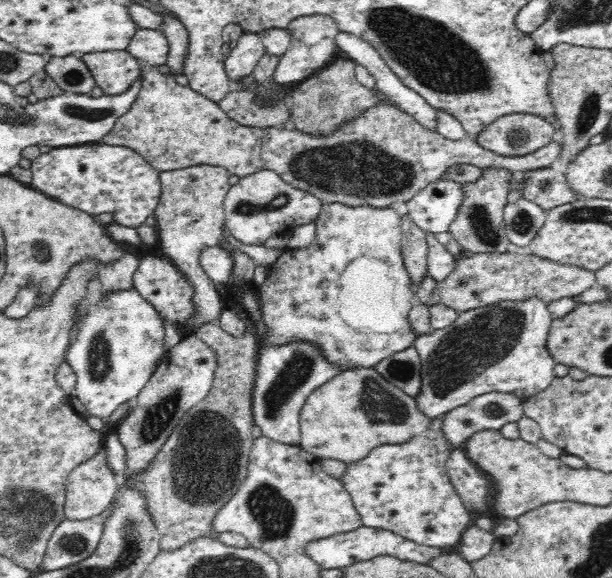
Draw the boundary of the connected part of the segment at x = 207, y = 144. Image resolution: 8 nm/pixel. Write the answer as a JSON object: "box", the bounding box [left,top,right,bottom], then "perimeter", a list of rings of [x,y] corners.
{"box":[100,69,562,207],"perimeter":[[[141,69],[141,83],[140,91],[138,92],[136,102],[132,105],[132,108],[120,118],[116,119],[115,126],[112,128],[112,131],[108,135],[104,135],[100,143],[102,144],[112,144],[120,145],[124,147],[129,147],[139,153],[152,167],[155,167],[158,171],[172,171],[177,169],[184,169],[185,167],[199,166],[200,164],[209,165],[209,166],[218,166],[227,169],[231,175],[237,175],[238,177],[246,177],[247,175],[252,175],[257,171],[262,170],[272,170],[276,172],[286,183],[293,185],[294,187],[310,192],[312,195],[321,199],[324,202],[330,203],[345,203],[350,207],[358,207],[358,205],[371,205],[372,207],[388,207],[396,201],[408,201],[412,199],[420,189],[430,185],[432,181],[442,177],[446,170],[449,167],[455,165],[462,165],[463,163],[476,165],[482,169],[486,168],[504,168],[508,170],[511,174],[521,175],[532,170],[537,170],[540,168],[548,168],[558,155],[560,155],[560,149],[562,149],[561,144],[557,141],[552,140],[548,145],[541,147],[538,151],[533,151],[532,153],[523,155],[523,156],[503,156],[496,155],[496,152],[488,151],[484,149],[478,142],[476,142],[471,137],[464,138],[461,140],[450,140],[446,139],[443,135],[440,135],[437,131],[430,131],[428,128],[420,125],[414,118],[410,115],[407,115],[404,111],[399,111],[397,107],[391,107],[391,105],[376,105],[375,107],[370,107],[364,115],[360,118],[356,118],[351,122],[346,122],[343,126],[339,127],[337,132],[330,134],[329,136],[315,136],[312,134],[306,134],[300,130],[296,130],[291,126],[283,127],[269,127],[269,128],[256,128],[256,127],[246,127],[244,125],[238,124],[238,122],[230,119],[230,117],[220,108],[220,105],[212,102],[207,97],[204,97],[200,92],[194,91],[190,86],[180,86],[175,80],[174,75],[168,74],[163,75],[158,72],[158,70],[146,71],[146,69]]]}

